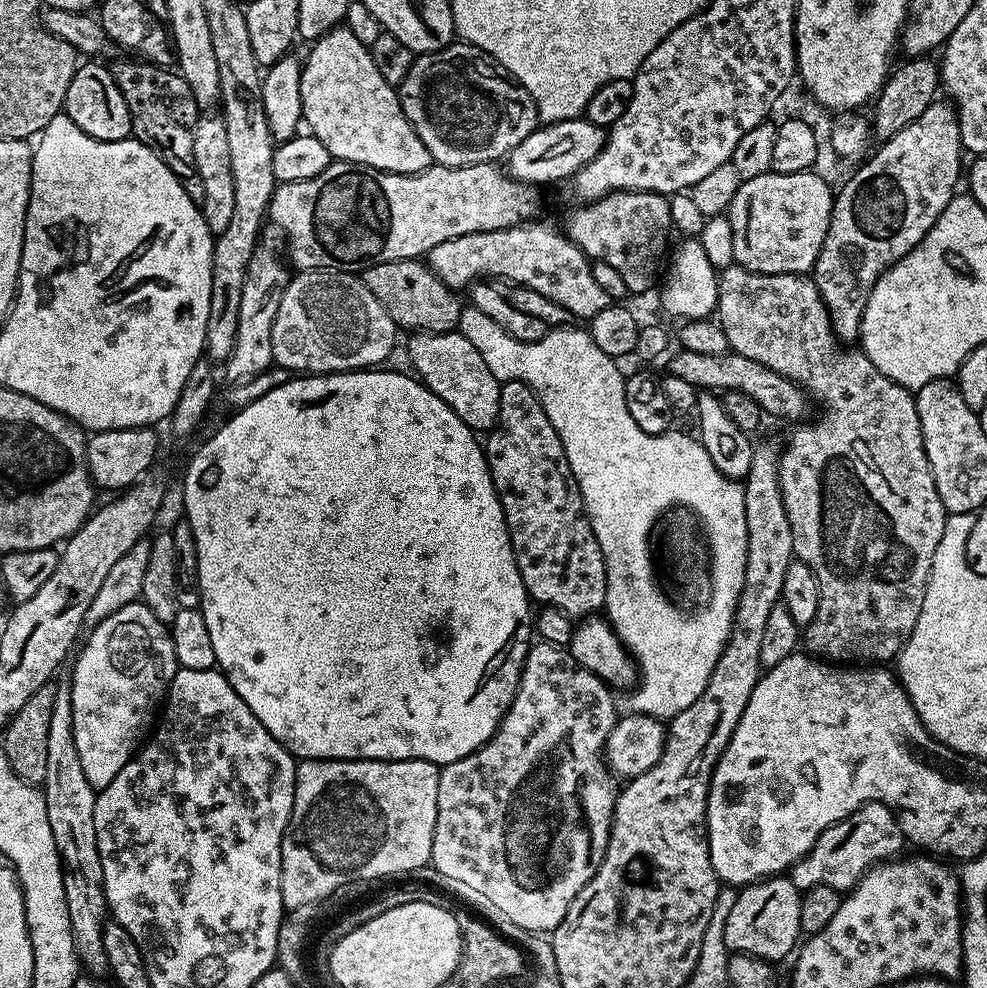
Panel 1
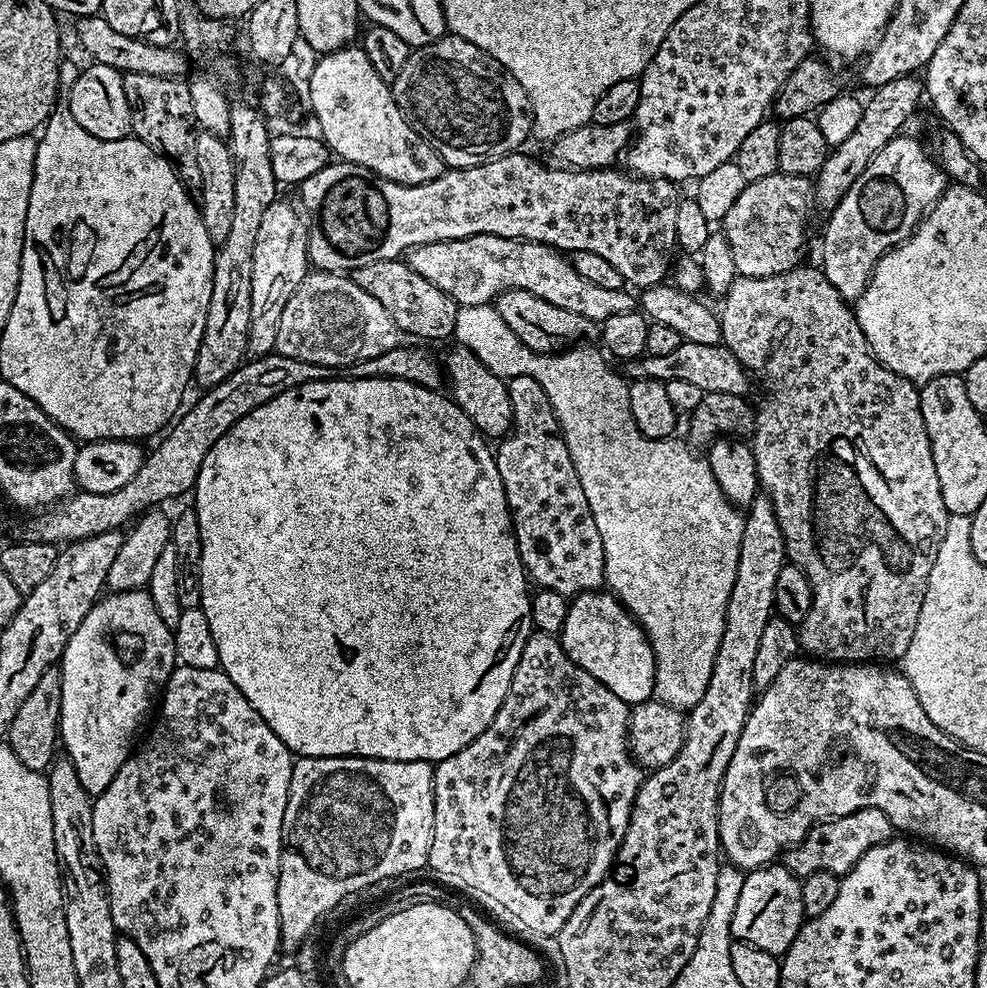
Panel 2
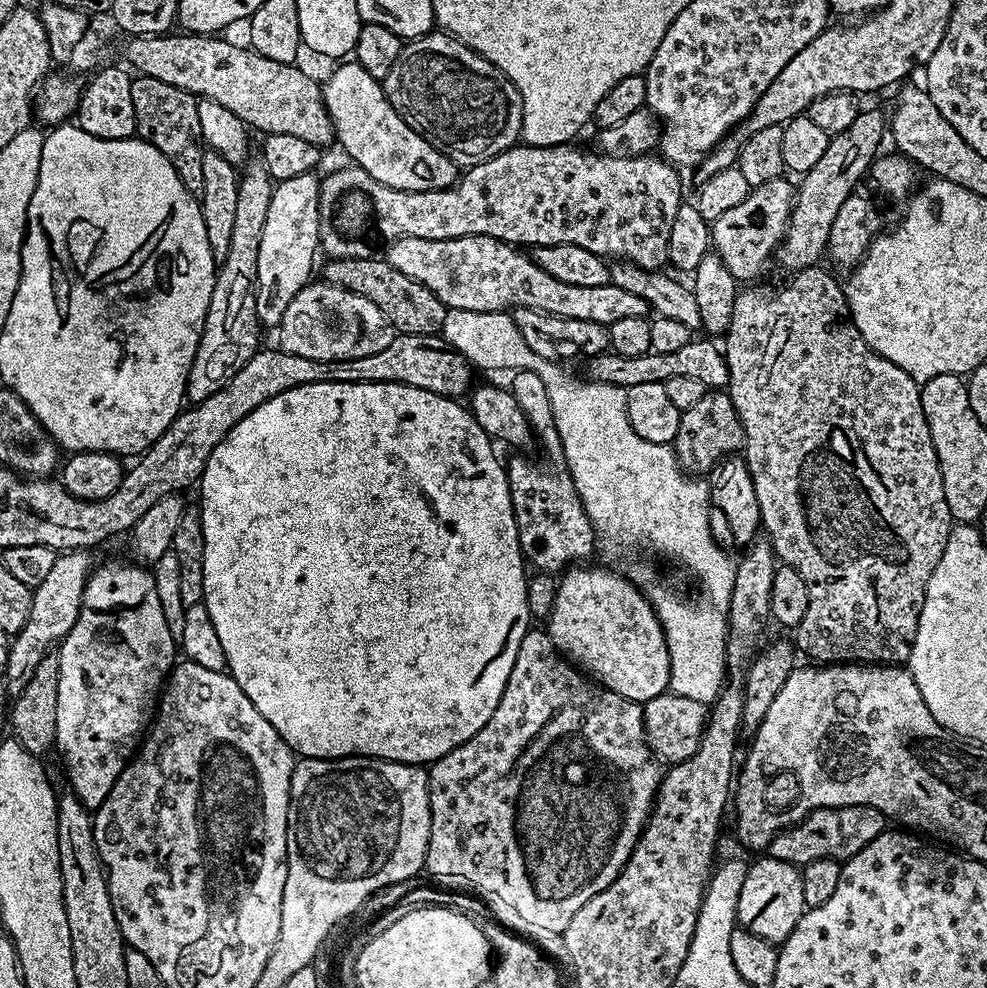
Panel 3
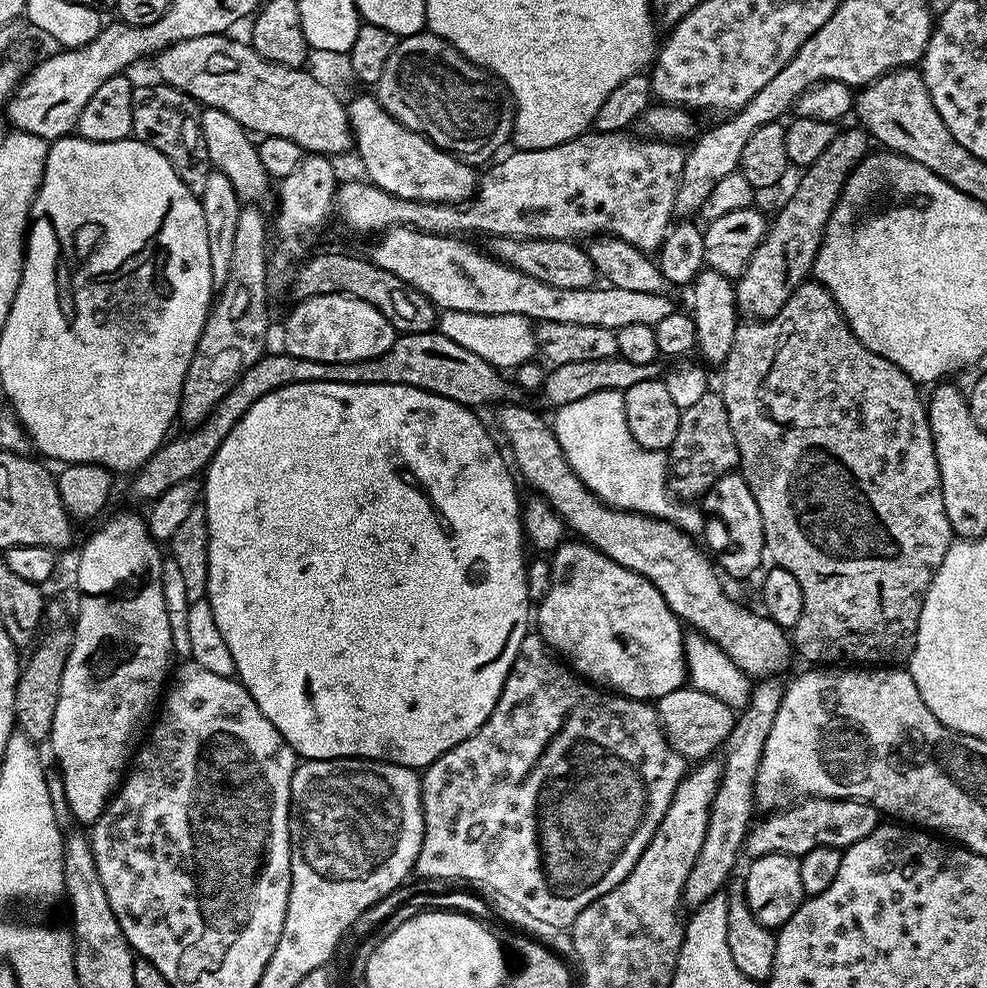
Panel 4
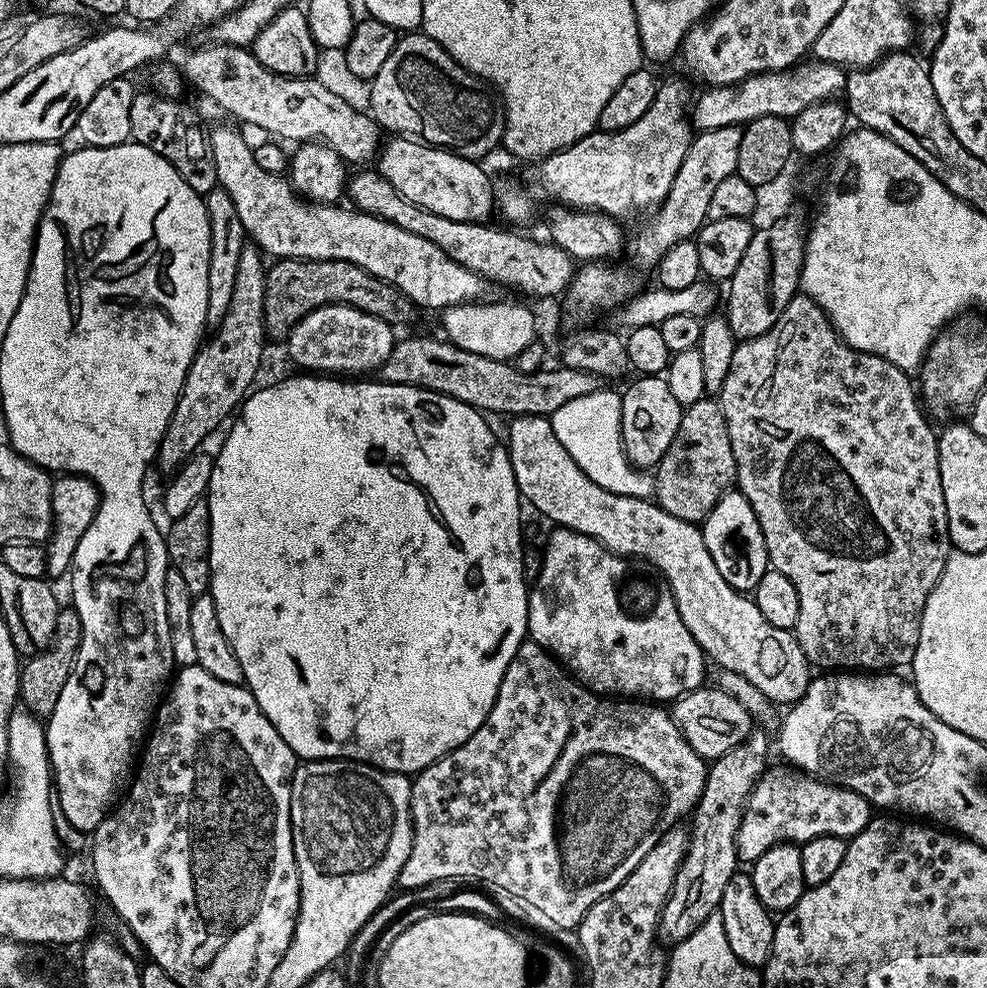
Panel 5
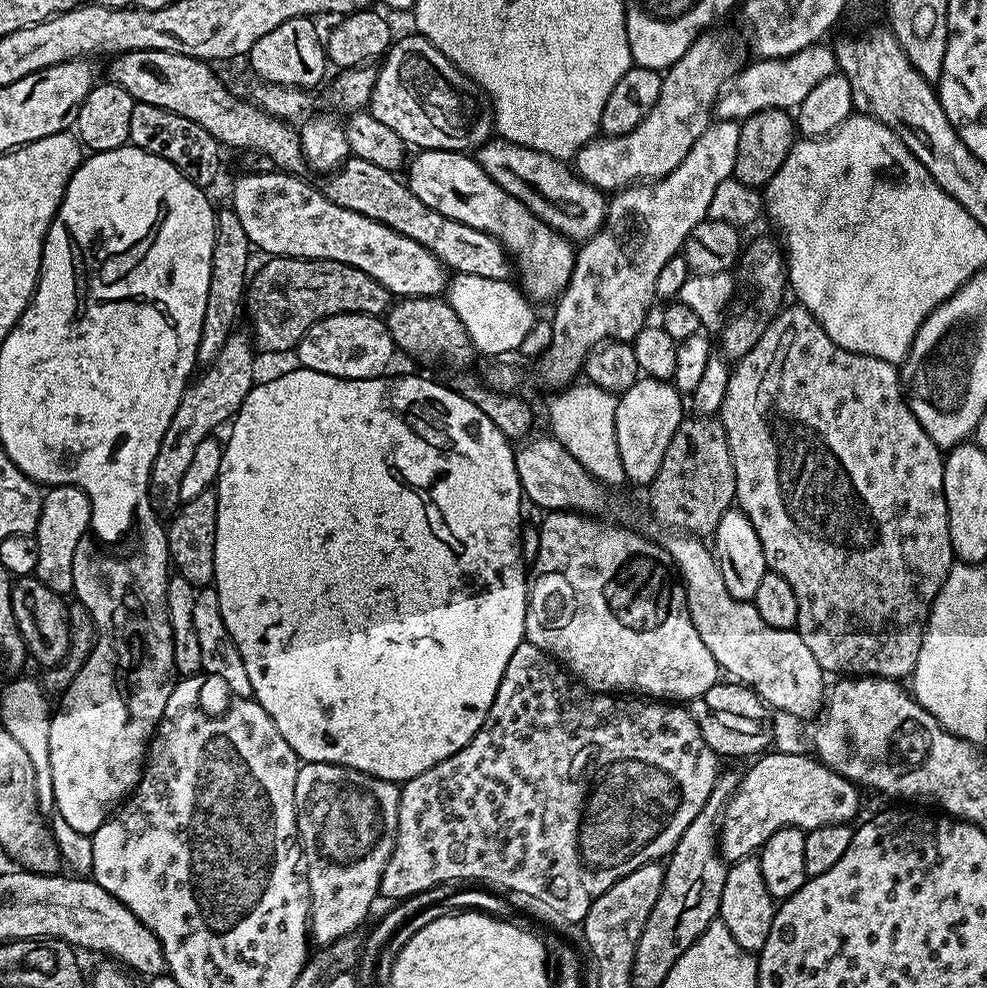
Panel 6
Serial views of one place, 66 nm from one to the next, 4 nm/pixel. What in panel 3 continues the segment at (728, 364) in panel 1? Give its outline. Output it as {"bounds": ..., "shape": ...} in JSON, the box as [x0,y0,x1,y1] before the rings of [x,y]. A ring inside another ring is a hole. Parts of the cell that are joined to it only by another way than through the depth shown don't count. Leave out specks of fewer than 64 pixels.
{"bounds":[587,338,728,390],"shape":[[[694,338],[686,346],[681,346],[679,350],[672,351],[671,354],[658,354],[650,351],[646,354],[638,354],[638,358],[626,358],[622,354],[611,350],[601,352],[599,356],[587,357],[588,372],[587,379],[597,380],[610,386],[618,386],[622,389],[642,386],[645,382],[658,382],[663,384],[666,378],[698,378],[705,389],[724,390],[728,387],[728,363],[724,357],[724,349],[715,339]]]}

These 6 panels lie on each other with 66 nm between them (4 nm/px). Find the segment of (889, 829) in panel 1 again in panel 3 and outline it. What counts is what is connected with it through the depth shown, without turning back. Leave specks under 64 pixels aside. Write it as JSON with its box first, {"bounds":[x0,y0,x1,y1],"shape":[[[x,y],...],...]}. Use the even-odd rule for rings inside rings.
{"bounds":[767,806,886,866],"shape":[[[846,806],[845,808],[819,808],[811,812],[807,818],[791,828],[784,829],[770,841],[767,846],[767,855],[778,858],[787,864],[803,866],[830,858],[841,862],[850,859],[862,846],[866,846],[880,832],[885,831],[886,818],[878,810],[870,806]]]}

